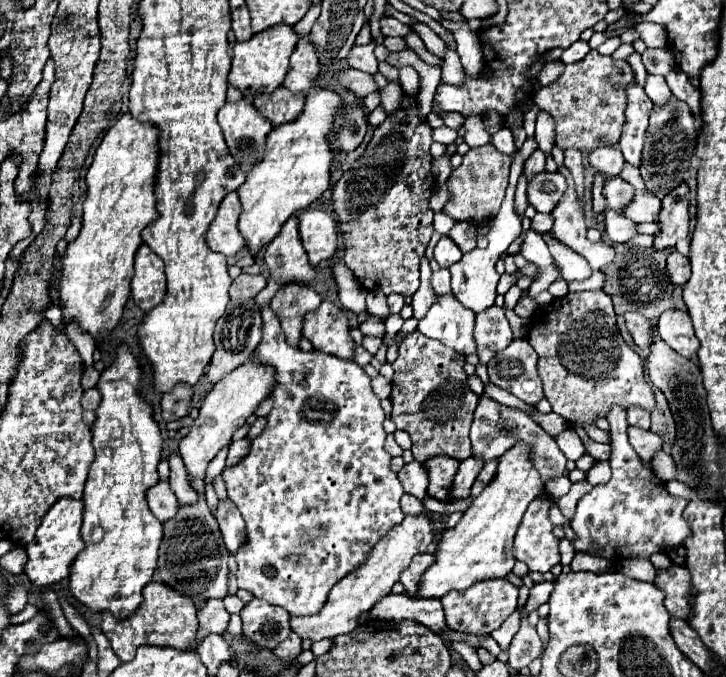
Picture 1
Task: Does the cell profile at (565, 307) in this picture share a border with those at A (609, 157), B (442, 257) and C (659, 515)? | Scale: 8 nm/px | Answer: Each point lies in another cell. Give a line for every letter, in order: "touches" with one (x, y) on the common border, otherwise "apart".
A: apart
B: apart
C: touches (613, 407)

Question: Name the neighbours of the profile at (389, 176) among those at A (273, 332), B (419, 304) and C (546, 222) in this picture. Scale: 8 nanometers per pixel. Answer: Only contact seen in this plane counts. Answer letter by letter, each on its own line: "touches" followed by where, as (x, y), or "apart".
A: apart
B: touches (419, 276)
C: apart

